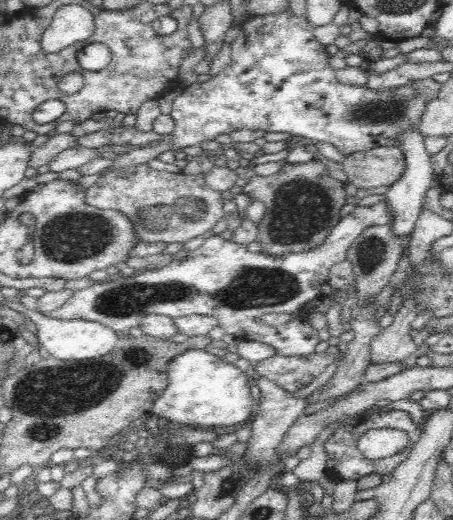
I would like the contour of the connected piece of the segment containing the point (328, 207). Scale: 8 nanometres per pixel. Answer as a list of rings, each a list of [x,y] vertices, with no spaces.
[[[319,160],[305,164],[285,164],[270,176],[254,176],[242,187],[252,199],[263,201],[266,212],[257,229],[257,242],[263,254],[279,257],[319,247],[340,220],[339,211],[345,205],[343,182],[329,174],[327,166]]]

